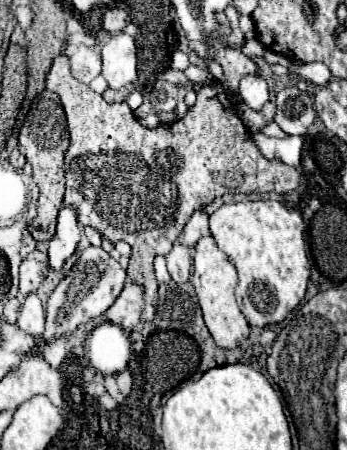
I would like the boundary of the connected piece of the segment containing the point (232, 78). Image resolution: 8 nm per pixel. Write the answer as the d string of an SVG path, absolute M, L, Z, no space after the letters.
M222 47L214 55L214 59L224 69L224 81L214 81L210 85L202 85L198 91L198 99L194 107L188 109L184 119L174 121L172 125L158 125L148 129L138 123L132 115L128 103L106 103L102 95L94 93L86 83L80 83L70 73L70 61L66 55L58 55L52 63L52 69L46 77L46 89L60 95L70 131L70 147L66 151L66 195L64 203L74 205L78 209L80 225L90 225L98 229L104 239L126 241L132 247L128 277L134 283L140 283L146 293L146 305L142 319L152 321L156 313L158 301L158 283L154 277L152 261L156 255L168 255L172 243L182 233L186 221L196 209L210 205L216 197L224 193L272 193L286 195L298 187L300 171L296 167L286 167L280 159L266 159L258 147L254 147L254 139L250 139L250 131L244 127L242 119L236 113L234 93L238 91L238 83L242 75L258 75L258 65L240 53L238 47Z

